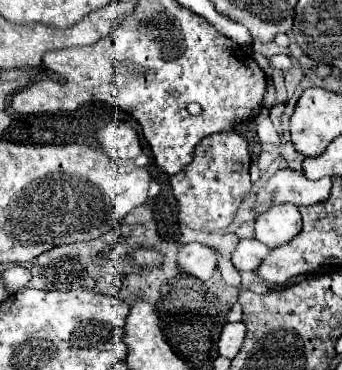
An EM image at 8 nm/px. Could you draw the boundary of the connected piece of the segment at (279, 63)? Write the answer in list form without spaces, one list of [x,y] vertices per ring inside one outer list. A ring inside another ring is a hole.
[[[276,55],[276,57],[272,57],[272,59],[270,59],[270,69],[266,71],[266,75],[272,75],[272,69],[274,69],[274,67],[278,67],[278,69],[286,71],[286,69],[290,69],[291,66],[292,62],[288,55]]]

